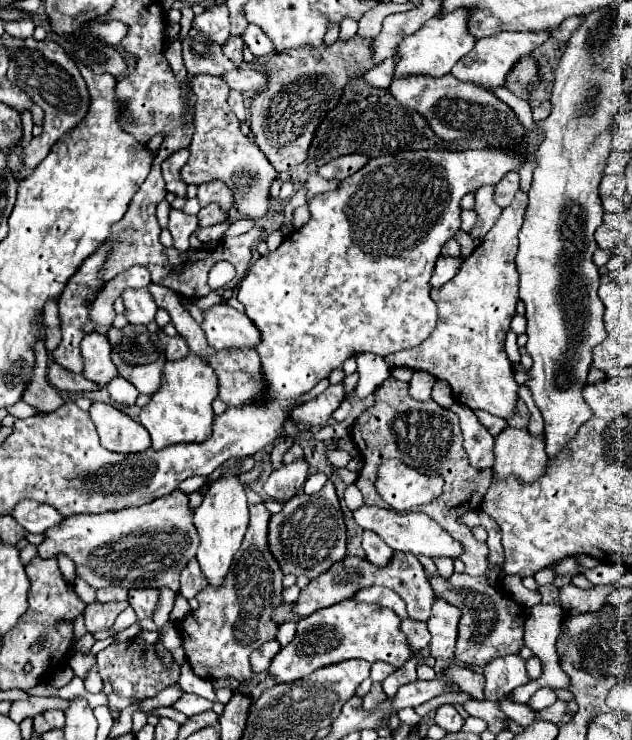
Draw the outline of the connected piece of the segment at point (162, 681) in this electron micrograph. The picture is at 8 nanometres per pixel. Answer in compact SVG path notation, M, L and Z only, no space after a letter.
M142 639L126 641L126 643L112 643L96 655L96 663L100 675L104 679L104 693L110 699L110 709L122 711L124 707L156 697L164 687L178 681L180 667L174 663L166 667L156 655L156 643L146 643Z

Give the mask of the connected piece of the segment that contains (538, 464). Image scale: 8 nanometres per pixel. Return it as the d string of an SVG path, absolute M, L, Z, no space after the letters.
M506 427L496 437L494 471L498 477L514 473L518 479L532 483L546 469L548 455L544 449L544 433L532 435L528 429Z

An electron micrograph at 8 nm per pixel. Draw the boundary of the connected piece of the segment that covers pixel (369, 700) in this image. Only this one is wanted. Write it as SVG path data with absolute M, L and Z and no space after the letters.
M372 683L370 693L364 697L364 709L374 709L378 703L382 703L386 699L386 693L382 689L380 683Z

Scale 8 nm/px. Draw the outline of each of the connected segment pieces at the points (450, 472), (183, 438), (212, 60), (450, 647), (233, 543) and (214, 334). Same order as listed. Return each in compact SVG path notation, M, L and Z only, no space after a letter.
M394 377L386 379L376 391L376 403L366 409L352 425L352 441L364 457L362 473L356 481L356 487L364 495L364 505L385 508L387 505L378 497L374 489L376 469L386 459L400 459L406 465L414 467L426 475L438 475L444 479L444 491L438 499L428 505L422 505L418 510L434 519L442 529L446 529L454 539L464 545L464 555L460 561L466 565L464 573L468 575L484 575L488 569L488 547L480 543L472 531L458 523L458 517L464 511L476 511L480 507L480 499L490 485L490 471L478 471L470 467L468 455L462 447L462 431L458 425L458 415L450 409L436 405L434 401L414 401L408 395L408 385L396 381Z
M188 353L184 359L166 361L162 373L162 387L156 391L148 405L140 411L140 423L152 437L154 449L164 449L176 443L200 443L206 441L212 433L212 401L218 397L218 377L214 369L206 365L194 353Z
M192 29L182 41L182 55L188 75L222 75L236 69L234 63L230 63L230 59L222 53L222 49L214 41L210 41L208 35L197 29Z
M434 597L432 617L426 621L426 627L432 635L430 649L434 659L450 659L454 657L454 645L458 637L458 607L446 603L444 599Z
M226 471L216 483L210 485L210 491L206 493L202 505L194 513L194 527L200 537L196 559L200 563L202 575L206 577L208 587L218 589L226 579L226 573L232 565L236 551L242 545L248 527L248 503L246 503L244 485L238 481L238 473Z
M226 301L204 311L204 321L200 323L208 343L216 349L230 347L258 347L260 331L248 319L246 313L232 309Z

